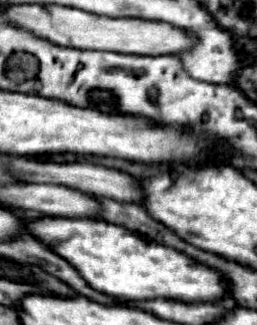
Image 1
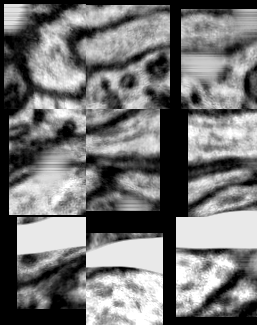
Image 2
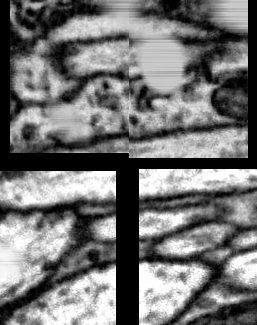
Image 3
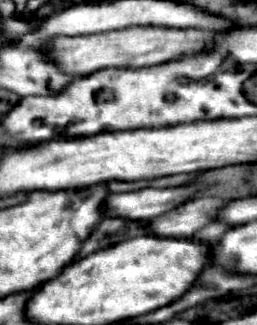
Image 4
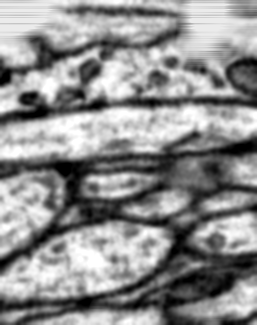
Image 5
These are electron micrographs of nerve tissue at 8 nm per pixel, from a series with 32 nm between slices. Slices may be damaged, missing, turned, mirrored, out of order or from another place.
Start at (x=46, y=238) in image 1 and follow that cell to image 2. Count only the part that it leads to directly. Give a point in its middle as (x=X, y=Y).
(x=133, y=302)

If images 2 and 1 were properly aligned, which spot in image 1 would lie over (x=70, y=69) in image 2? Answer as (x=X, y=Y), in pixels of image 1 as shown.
(x=205, y=60)

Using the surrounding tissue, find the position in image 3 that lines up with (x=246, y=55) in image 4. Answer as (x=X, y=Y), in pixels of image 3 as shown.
(x=222, y=66)

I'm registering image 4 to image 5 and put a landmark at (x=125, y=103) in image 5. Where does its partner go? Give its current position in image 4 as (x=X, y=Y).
(x=136, y=126)

